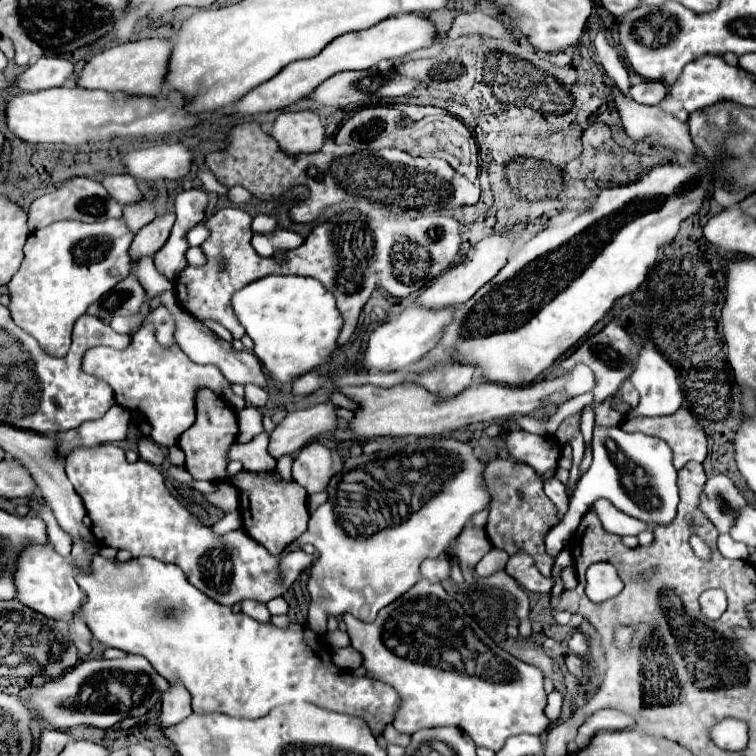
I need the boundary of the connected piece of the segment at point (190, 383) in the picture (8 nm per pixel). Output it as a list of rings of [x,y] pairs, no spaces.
[[[143,325],[131,339],[127,349],[89,349],[83,357],[83,369],[95,369],[95,375],[101,377],[103,369],[105,379],[115,391],[115,399],[121,407],[129,411],[141,411],[147,421],[153,425],[151,439],[161,447],[171,447],[177,443],[183,431],[187,431],[195,423],[195,393],[197,387],[209,387],[215,391],[225,403],[229,403],[237,411],[243,410],[243,397],[231,391],[231,383],[225,381],[221,371],[213,365],[197,365],[193,363],[179,345],[161,347],[155,339],[155,331],[151,325]]]

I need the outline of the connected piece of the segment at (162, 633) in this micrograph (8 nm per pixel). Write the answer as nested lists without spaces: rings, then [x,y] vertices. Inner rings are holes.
[[[93,555],[89,569],[75,567],[75,579],[85,593],[81,615],[93,637],[105,647],[143,655],[169,683],[183,683],[183,687],[191,693],[191,707],[195,713],[217,711],[231,717],[257,719],[283,703],[307,701],[337,713],[357,715],[365,719],[373,735],[379,737],[383,735],[385,725],[393,723],[397,707],[401,707],[401,697],[393,691],[393,687],[371,677],[355,677],[353,673],[337,667],[331,659],[327,643],[321,637],[315,647],[315,633],[309,627],[291,623],[281,629],[273,623],[259,623],[245,613],[233,613],[231,607],[215,603],[205,593],[197,591],[177,565],[165,565],[151,557],[137,557],[119,563],[115,559]]]

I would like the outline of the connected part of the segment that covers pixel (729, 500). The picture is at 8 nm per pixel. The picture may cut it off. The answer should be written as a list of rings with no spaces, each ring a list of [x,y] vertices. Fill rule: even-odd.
[[[717,473],[707,479],[705,489],[701,493],[699,509],[717,527],[719,533],[729,533],[729,529],[735,523],[737,511],[743,505],[745,505],[745,499],[729,481],[729,477]]]

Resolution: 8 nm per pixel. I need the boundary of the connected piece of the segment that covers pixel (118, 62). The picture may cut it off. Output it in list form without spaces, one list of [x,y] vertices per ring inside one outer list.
[[[141,39],[133,43],[123,43],[95,55],[77,77],[79,87],[105,89],[105,91],[125,91],[129,95],[161,95],[165,89],[165,75],[169,65],[169,55],[173,49],[171,39]]]

